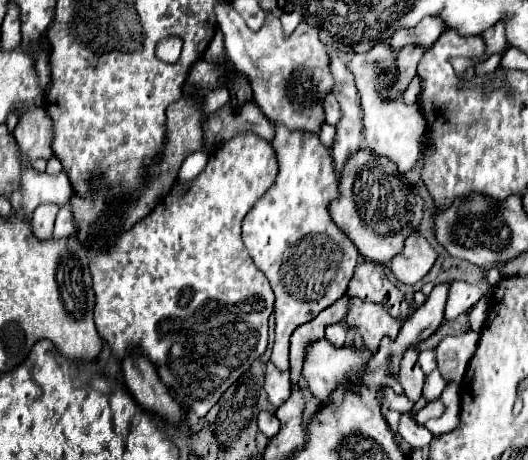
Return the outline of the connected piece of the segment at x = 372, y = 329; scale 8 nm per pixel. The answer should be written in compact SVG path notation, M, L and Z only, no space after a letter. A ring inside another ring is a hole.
M349 298L349 314L345 316L345 322L349 328L359 330L363 346L373 354L385 336L395 340L401 330L401 324L385 310L385 306L369 304L359 298Z

